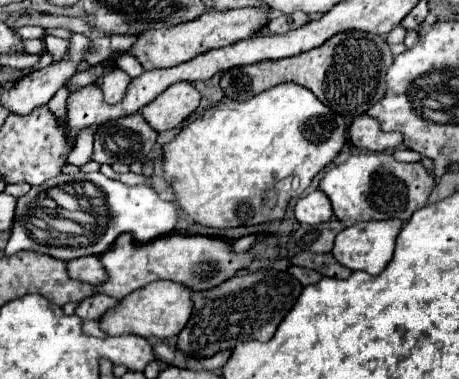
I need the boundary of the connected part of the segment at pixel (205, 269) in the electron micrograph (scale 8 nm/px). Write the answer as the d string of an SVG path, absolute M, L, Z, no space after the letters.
M171 234L171 236L161 236L159 240L151 240L151 244L131 244L131 236L119 236L115 244L109 248L109 252L103 254L103 266L109 274L109 280L101 286L97 286L97 292L109 294L117 300L123 300L127 294L133 290L143 288L149 282L155 280L171 280L187 286L189 290L203 292L207 288L219 286L231 276L237 276L243 268L247 268L255 256L251 250L247 252L233 252L231 244L221 238L209 238L209 236L189 236L189 234Z

